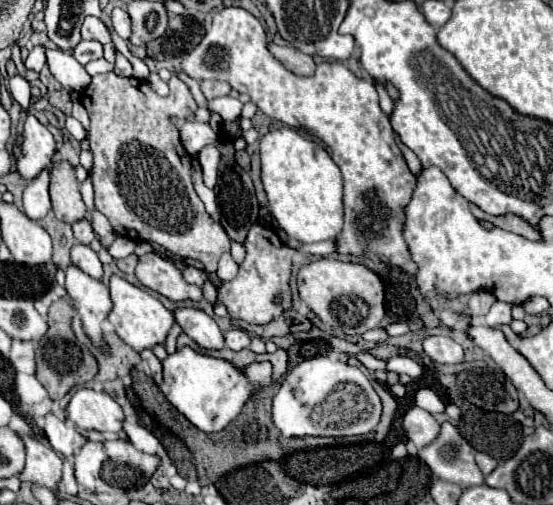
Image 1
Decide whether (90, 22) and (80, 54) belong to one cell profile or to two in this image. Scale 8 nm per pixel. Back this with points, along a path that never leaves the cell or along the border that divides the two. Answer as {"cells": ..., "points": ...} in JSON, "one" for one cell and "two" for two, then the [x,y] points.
{"cells":"two","points":[[83,39],[95,40],[102,44],[103,60]]}

